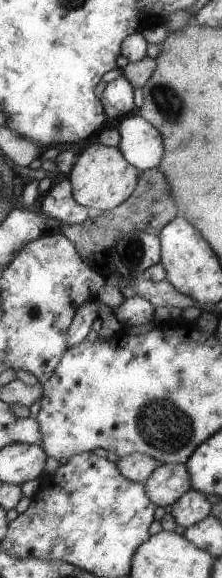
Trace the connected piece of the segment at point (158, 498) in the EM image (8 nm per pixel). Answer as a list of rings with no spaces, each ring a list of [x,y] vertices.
[[[162,463],[145,484],[148,496],[160,508],[172,506],[193,488],[187,464]]]

